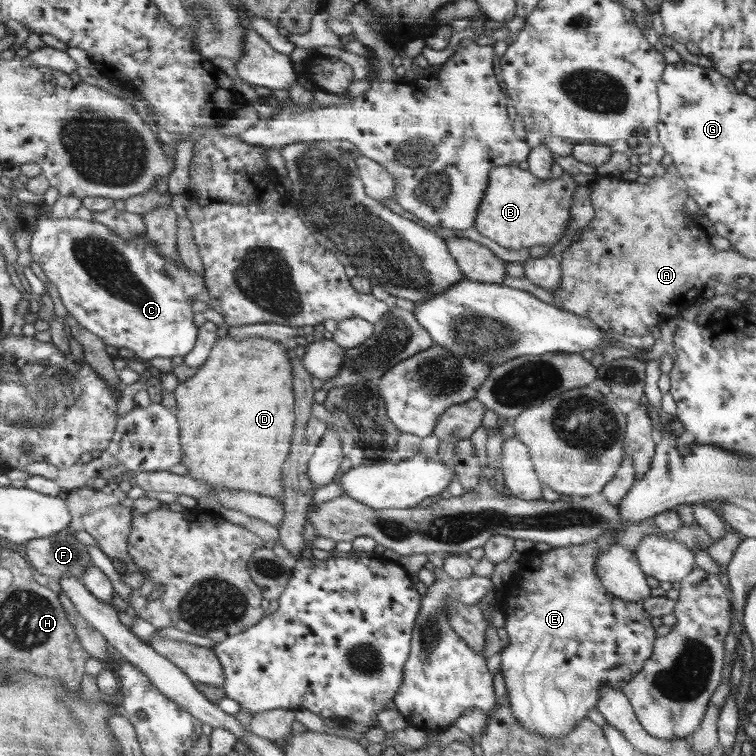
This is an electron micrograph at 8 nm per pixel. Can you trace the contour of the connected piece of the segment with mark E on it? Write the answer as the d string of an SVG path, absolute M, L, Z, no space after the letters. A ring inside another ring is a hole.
M607 537L585 543L582 545L572 545L568 547L552 547L547 552L533 551L524 554L519 560L519 568L512 575L511 580L506 584L501 592L505 594L505 600L499 604L501 612L506 620L506 634L510 639L510 646L504 646L501 651L500 667L502 667L502 676L504 676L504 684L506 684L506 692L508 692L508 705L512 710L512 716L516 718L518 724L524 726L524 730L528 732L538 732L544 738L560 738L566 736L568 732L572 732L584 718L587 718L592 708L596 708L600 700L600 688L610 686L614 690L621 690L632 676L638 675L644 667L644 664L653 656L656 644L656 630L650 622L650 614L644 612L642 602L614 602L616 596L608 592L606 586L602 584L598 574L595 572L595 562L597 554L615 543L612 543Z

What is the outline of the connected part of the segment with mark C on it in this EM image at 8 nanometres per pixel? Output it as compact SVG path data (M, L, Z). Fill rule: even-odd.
M44 216L31 228L34 230L31 252L35 262L43 267L47 278L56 286L71 316L80 320L80 324L94 332L104 344L128 348L136 354L135 360L145 363L156 356L183 357L191 352L198 334L198 328L194 326L192 298L202 292L205 282L181 259L166 259L156 249L156 243L146 236L124 239L107 225L78 216L62 220Z

